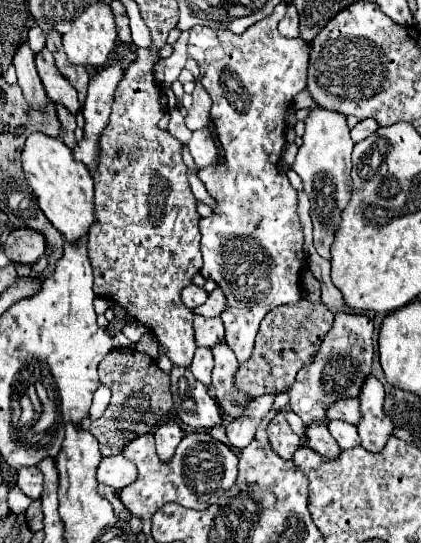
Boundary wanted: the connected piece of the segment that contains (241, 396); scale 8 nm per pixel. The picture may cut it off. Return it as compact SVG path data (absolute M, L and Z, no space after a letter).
M225 343L215 345L213 357L215 357L215 367L213 367L213 387L215 387L215 399L225 413L229 421L235 421L243 415L247 403L251 397L247 397L243 391L235 387L235 373L239 369L237 357L227 349Z

